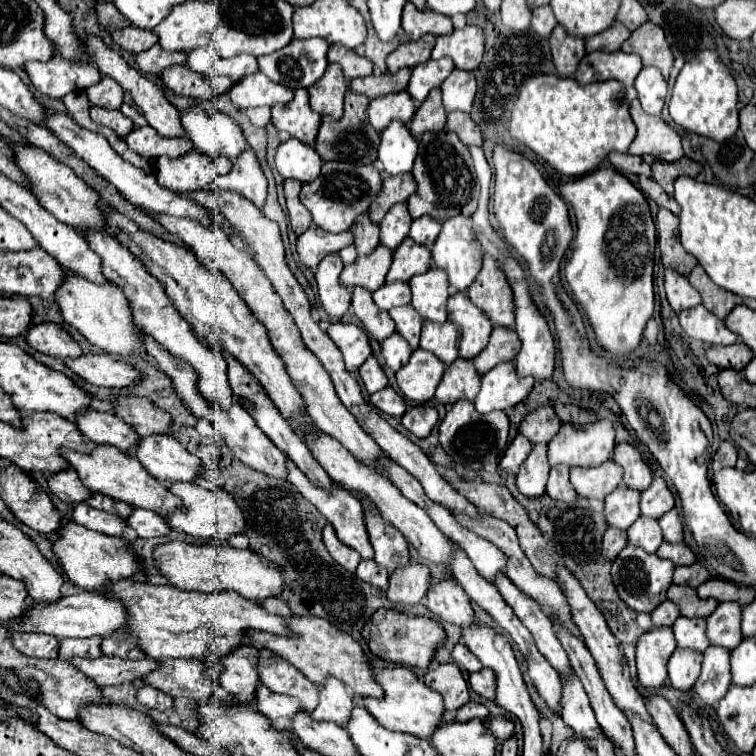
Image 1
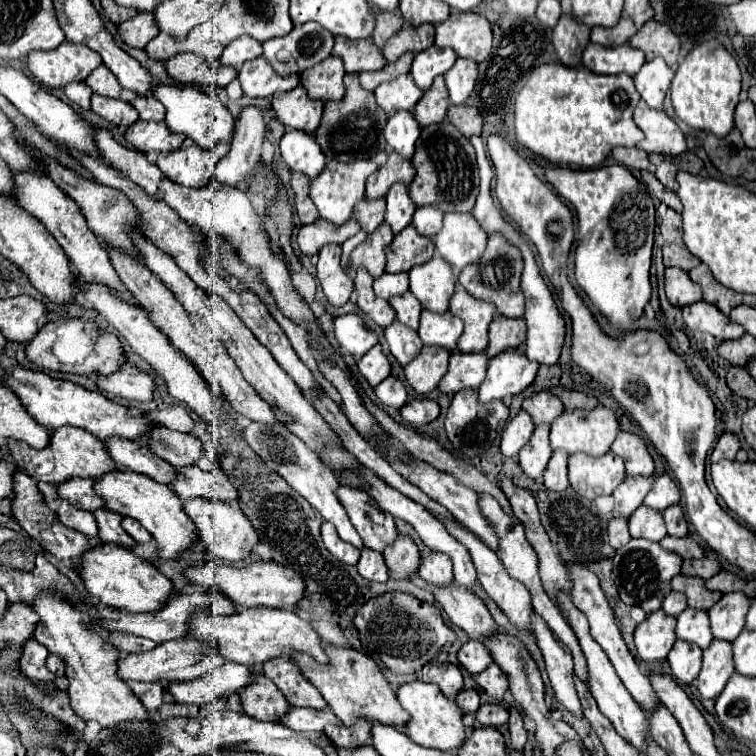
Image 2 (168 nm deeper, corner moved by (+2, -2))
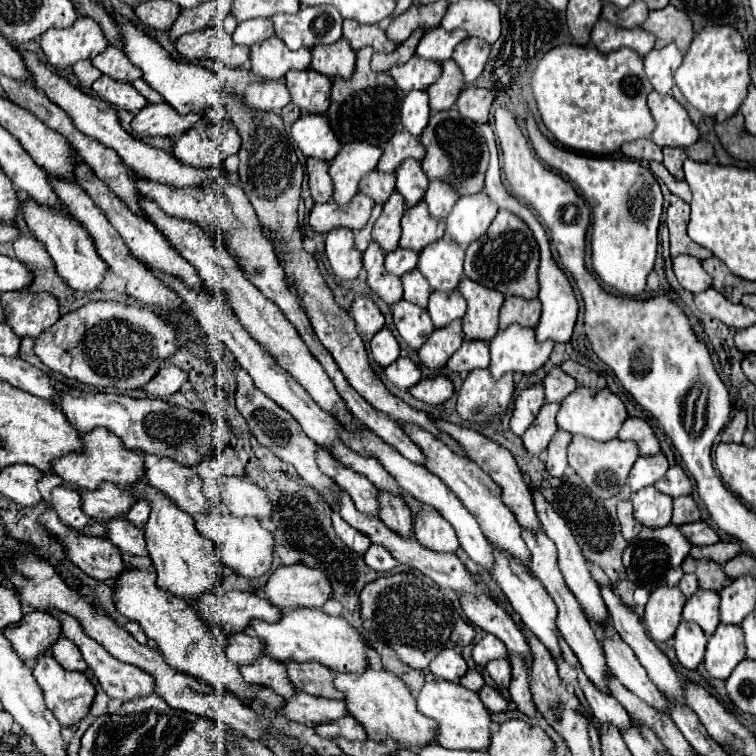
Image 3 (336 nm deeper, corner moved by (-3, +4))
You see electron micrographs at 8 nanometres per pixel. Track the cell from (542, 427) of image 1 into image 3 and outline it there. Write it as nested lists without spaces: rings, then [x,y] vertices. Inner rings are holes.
[[[554,367],[546,377],[544,377],[544,391],[546,391],[546,401],[548,403],[562,403],[566,395],[570,395],[576,389],[576,381],[566,375],[560,367]]]

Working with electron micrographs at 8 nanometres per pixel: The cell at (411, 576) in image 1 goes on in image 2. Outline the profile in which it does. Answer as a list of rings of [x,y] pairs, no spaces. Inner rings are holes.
[[[399,537],[389,549],[383,551],[385,563],[389,567],[391,579],[401,581],[401,579],[411,579],[417,575],[419,565],[421,565],[421,555],[417,551],[417,545],[409,537]]]

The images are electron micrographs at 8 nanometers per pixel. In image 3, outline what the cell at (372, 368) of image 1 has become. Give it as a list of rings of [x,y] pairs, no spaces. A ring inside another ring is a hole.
[[[382,327],[370,341],[372,347],[372,355],[374,359],[382,365],[388,367],[392,361],[396,361],[400,357],[400,345],[396,341],[396,337],[392,335],[392,331],[388,327]]]

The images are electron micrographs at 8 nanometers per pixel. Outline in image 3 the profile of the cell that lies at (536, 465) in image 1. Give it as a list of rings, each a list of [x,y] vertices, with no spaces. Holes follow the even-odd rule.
[[[544,403],[540,413],[536,415],[536,419],[532,421],[532,427],[528,427],[528,431],[522,435],[526,449],[532,455],[544,455],[546,447],[552,439],[552,435],[558,431],[556,427],[556,413],[558,413],[560,403]]]

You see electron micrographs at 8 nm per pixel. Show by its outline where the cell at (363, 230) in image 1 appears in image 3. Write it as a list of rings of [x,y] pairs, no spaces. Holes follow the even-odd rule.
[[[370,171],[364,175],[364,181],[360,181],[360,191],[368,197],[372,197],[376,203],[386,203],[396,187],[396,175],[380,175],[380,171]]]

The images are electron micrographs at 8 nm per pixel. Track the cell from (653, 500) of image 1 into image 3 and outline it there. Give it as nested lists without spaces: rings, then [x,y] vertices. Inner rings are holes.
[[[674,465],[666,471],[664,479],[656,483],[656,489],[670,495],[670,497],[680,497],[680,495],[690,495],[692,493],[692,481],[684,473],[680,465]]]

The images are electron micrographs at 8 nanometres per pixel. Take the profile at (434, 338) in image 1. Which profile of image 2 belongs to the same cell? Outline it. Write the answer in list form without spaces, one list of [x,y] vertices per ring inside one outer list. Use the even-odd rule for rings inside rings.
[[[421,313],[421,325],[417,329],[423,345],[437,345],[443,349],[453,351],[457,345],[457,339],[463,333],[463,323],[459,317],[447,313]]]

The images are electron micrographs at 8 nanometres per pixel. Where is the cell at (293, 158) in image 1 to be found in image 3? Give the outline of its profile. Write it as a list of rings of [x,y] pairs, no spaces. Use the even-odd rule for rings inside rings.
[[[302,115],[292,125],[292,139],[306,157],[332,161],[340,149],[340,141],[332,131],[326,115]]]

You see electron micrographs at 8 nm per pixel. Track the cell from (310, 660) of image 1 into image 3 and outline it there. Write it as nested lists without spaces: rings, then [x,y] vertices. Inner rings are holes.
[[[366,669],[362,675],[354,673],[336,673],[336,687],[346,695],[346,705],[350,715],[364,725],[370,739],[384,741],[394,739],[406,749],[424,747],[424,743],[436,741],[436,723],[426,715],[420,715],[416,707],[416,699],[410,689],[390,671],[374,671]]]

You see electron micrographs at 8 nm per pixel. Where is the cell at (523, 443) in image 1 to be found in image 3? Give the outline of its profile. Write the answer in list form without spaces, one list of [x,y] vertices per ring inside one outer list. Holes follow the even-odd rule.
[[[534,383],[534,385],[522,389],[514,401],[514,413],[510,419],[510,429],[516,435],[524,435],[528,425],[538,415],[542,403],[544,403],[544,385],[542,383]]]

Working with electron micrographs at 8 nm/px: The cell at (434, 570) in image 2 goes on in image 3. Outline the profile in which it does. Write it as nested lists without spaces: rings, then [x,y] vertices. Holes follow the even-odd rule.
[[[420,507],[414,517],[414,537],[432,551],[446,551],[454,553],[460,545],[456,539],[456,533],[452,531],[452,525],[430,507]]]

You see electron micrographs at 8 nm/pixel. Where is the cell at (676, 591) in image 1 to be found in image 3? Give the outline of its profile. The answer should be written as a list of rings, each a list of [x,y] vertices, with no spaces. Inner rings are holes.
[[[688,555],[688,559],[684,559],[684,563],[682,563],[682,569],[684,569],[684,573],[694,573],[698,577],[698,583],[702,589],[720,591],[728,583],[732,583],[732,579],[728,579],[728,575],[724,575],[722,567],[712,559],[692,559]]]

